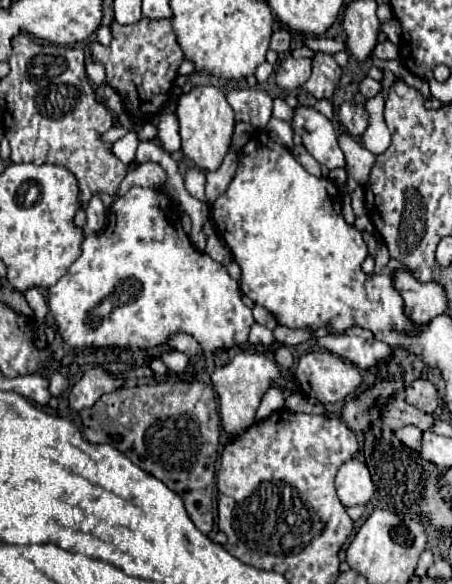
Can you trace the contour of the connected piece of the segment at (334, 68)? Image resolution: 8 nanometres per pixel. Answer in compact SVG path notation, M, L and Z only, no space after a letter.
M316 51L312 57L312 75L304 83L304 89L316 99L330 99L340 79L342 79L342 69L334 61L334 57Z

